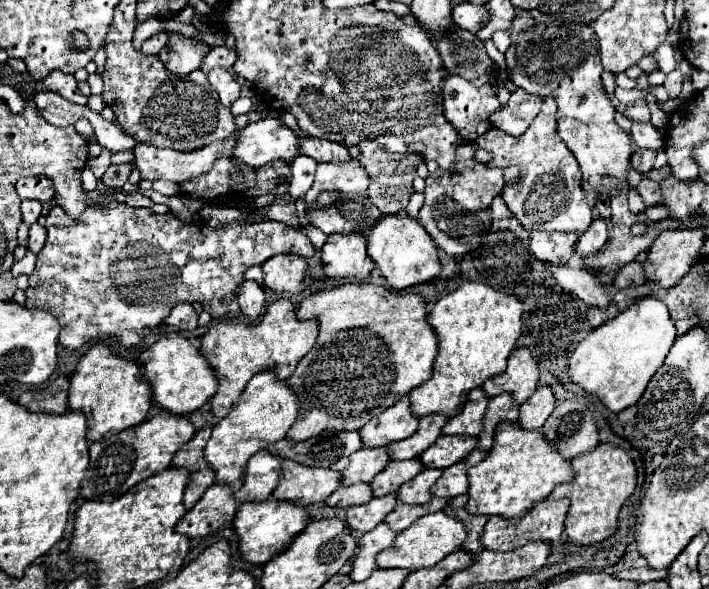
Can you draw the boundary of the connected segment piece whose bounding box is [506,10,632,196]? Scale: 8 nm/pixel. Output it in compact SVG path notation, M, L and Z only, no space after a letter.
M520 10L508 30L510 48L506 52L508 80L532 94L552 96L560 104L558 134L576 156L582 170L582 188L608 196L612 188L600 186L600 178L610 174L626 180L632 154L632 138L614 120L616 108L600 82L602 64L598 56L598 40L588 24L564 24L540 10Z

